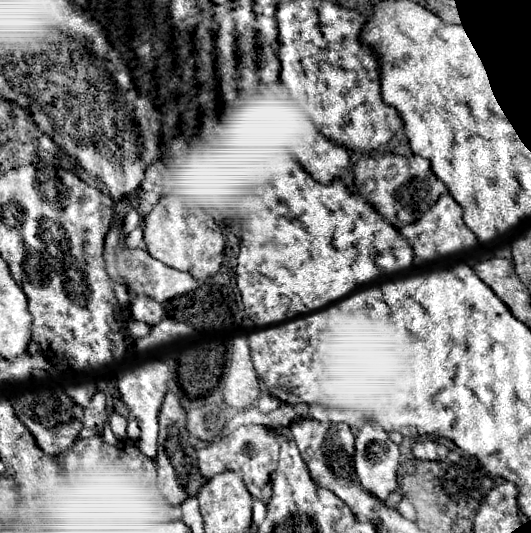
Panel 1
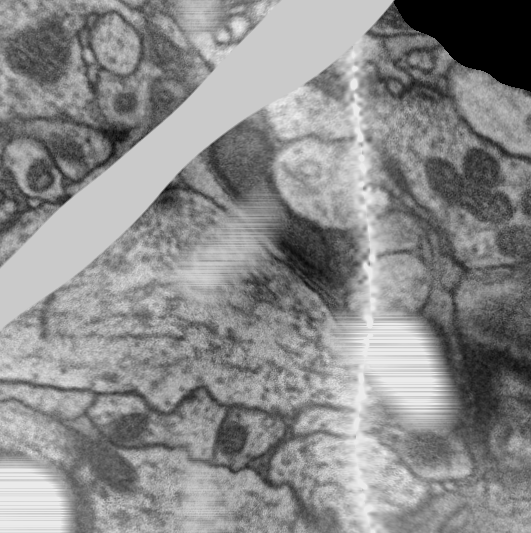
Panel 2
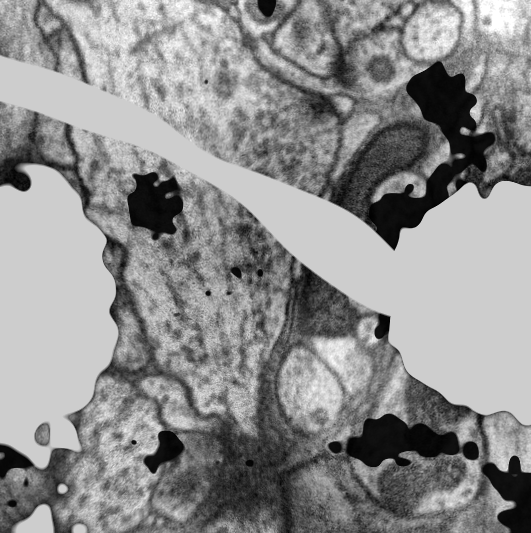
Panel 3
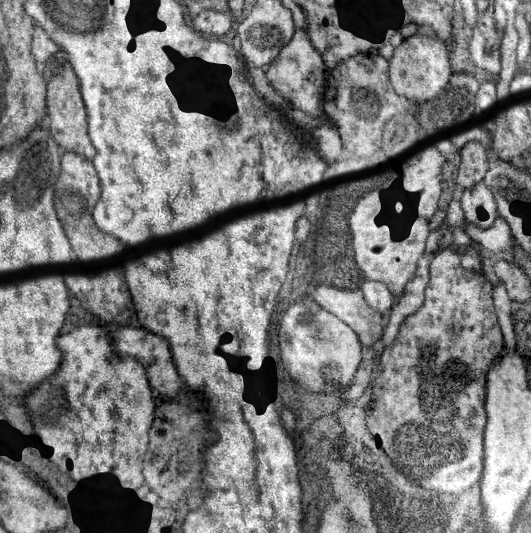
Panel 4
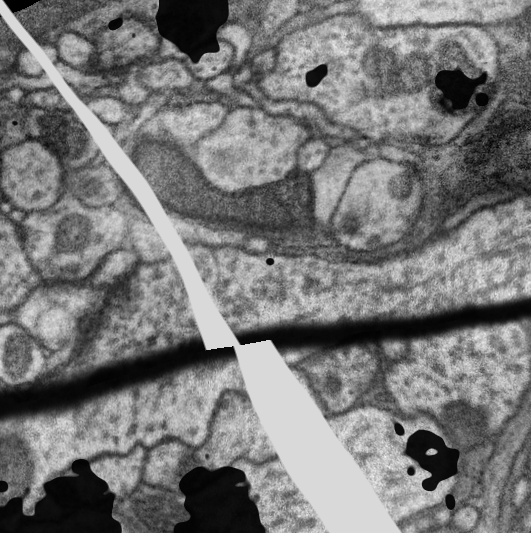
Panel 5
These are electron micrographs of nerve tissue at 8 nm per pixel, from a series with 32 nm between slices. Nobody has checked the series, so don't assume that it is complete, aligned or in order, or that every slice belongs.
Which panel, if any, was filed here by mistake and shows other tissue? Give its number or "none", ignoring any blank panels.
none

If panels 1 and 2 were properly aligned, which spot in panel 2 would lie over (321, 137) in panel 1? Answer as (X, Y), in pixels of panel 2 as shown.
(322, 429)

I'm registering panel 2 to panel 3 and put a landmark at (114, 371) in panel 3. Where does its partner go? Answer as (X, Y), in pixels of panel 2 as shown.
(276, 449)

